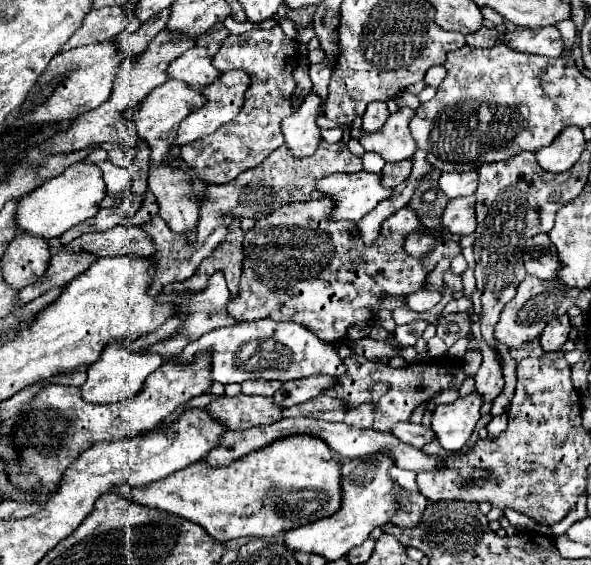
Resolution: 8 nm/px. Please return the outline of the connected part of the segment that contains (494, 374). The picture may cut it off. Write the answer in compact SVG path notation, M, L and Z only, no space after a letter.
M474 322L471 326L478 348L482 350L482 366L476 372L476 392L484 394L484 400L494 400L502 388L504 388L504 374L502 374L502 364L498 364L498 356L500 352L496 348L490 348L486 344L486 340L482 340L480 323Z

